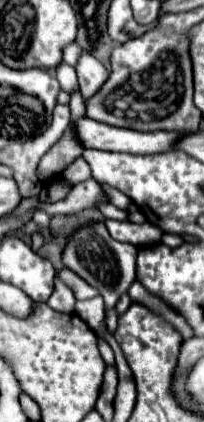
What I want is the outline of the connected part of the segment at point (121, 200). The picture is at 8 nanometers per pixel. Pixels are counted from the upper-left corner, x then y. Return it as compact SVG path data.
M100 183L100 185L103 191L107 193L110 202L116 207L119 207L120 209L126 209L132 203L130 199L119 190L107 185L106 183Z

